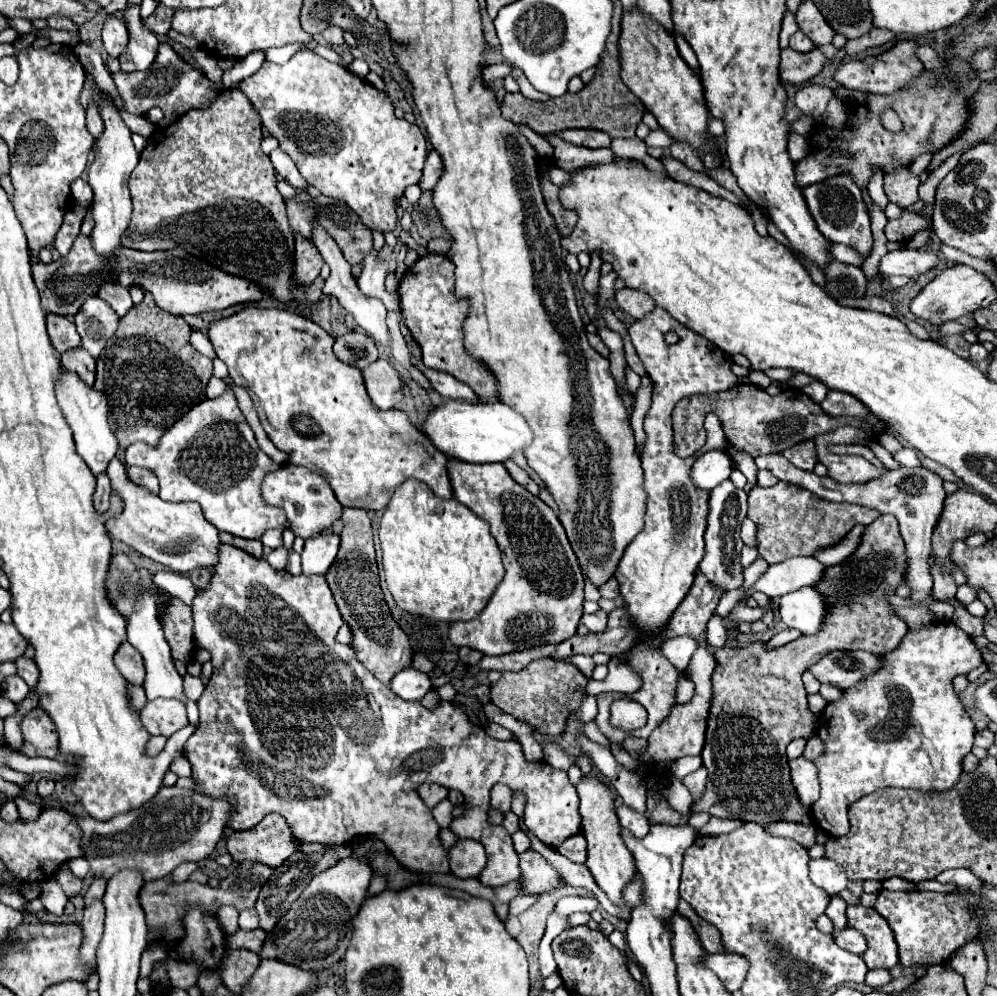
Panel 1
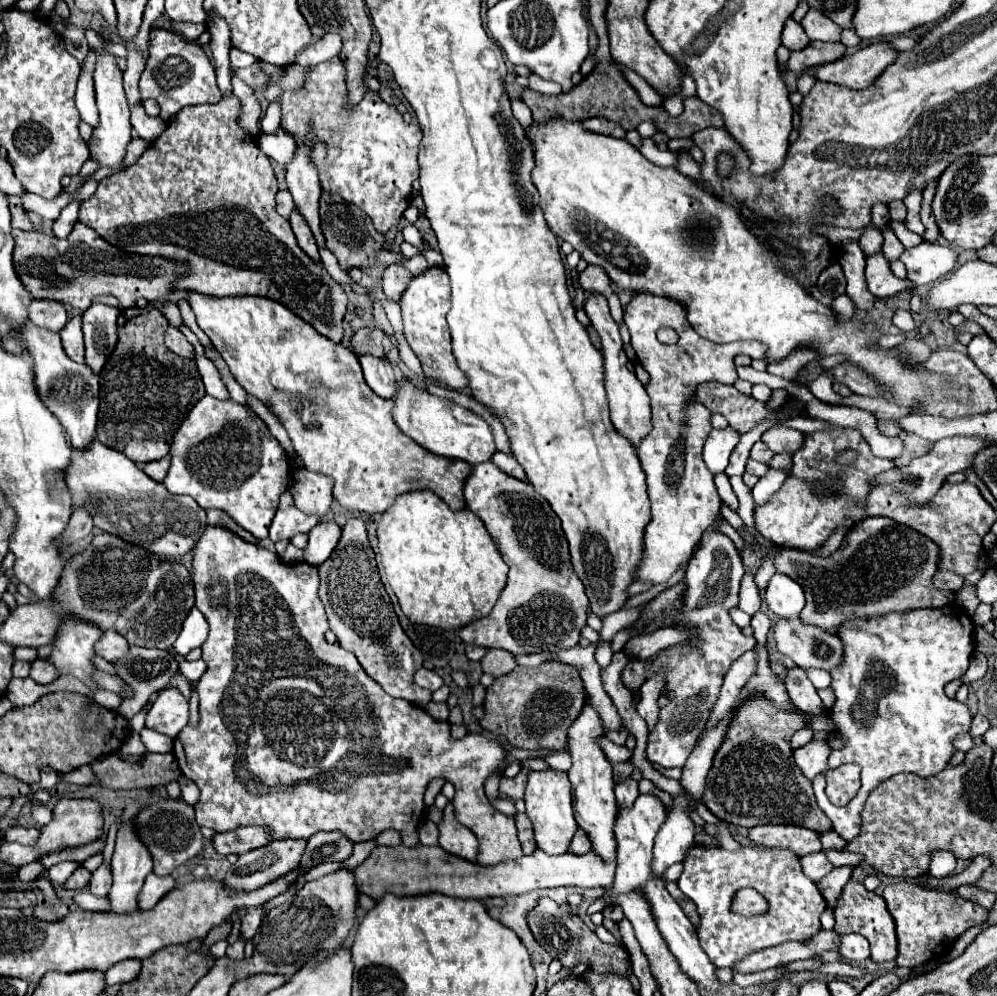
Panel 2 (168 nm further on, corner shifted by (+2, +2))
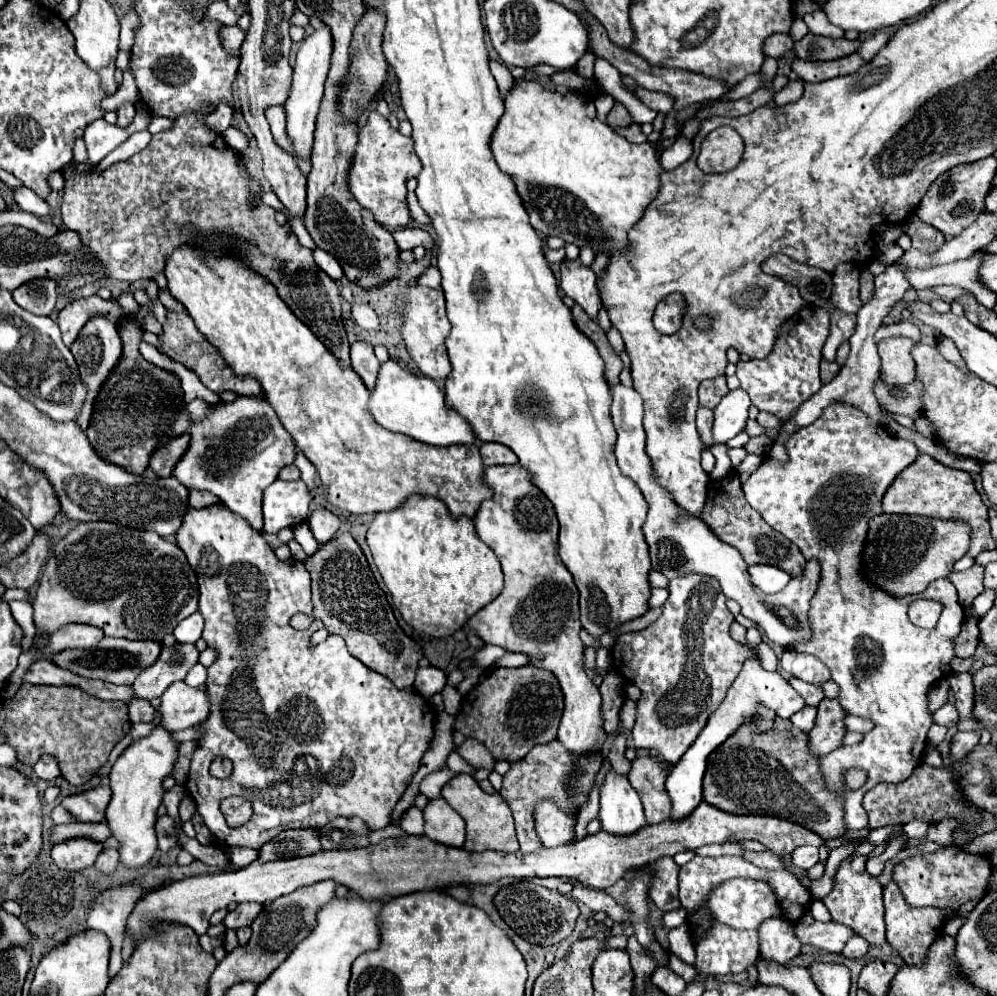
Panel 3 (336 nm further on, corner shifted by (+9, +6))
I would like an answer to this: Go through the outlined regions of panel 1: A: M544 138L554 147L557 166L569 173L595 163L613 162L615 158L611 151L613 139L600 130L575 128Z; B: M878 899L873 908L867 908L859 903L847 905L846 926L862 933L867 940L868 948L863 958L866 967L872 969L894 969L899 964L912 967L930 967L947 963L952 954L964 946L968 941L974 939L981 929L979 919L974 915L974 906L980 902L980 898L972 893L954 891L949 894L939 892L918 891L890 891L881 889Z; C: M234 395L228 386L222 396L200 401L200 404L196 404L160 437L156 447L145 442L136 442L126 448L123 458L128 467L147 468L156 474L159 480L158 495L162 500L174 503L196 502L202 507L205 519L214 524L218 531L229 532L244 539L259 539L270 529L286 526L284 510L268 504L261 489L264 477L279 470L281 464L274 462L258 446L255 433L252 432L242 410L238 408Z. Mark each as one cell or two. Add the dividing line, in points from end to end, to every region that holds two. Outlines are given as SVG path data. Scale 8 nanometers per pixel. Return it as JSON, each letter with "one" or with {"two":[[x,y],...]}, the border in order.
{"A":{"two":[[557,134],[563,139],[585,147],[610,148]]},"B":{"two":[[873,908],[887,921],[893,932],[899,961]]},"C":"one"}

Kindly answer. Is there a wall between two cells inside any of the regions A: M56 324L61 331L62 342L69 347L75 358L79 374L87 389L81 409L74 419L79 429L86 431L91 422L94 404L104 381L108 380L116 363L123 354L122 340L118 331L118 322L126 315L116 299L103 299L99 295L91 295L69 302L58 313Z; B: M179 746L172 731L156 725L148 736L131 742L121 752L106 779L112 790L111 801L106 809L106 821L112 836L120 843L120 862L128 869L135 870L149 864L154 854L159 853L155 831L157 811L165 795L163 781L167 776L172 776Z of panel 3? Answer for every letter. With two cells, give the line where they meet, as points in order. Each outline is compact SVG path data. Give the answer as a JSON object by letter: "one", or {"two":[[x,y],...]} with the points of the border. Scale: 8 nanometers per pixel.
{"A":{"two":[[117,325],[106,317],[95,314],[78,331],[70,347]]},"B":"one"}

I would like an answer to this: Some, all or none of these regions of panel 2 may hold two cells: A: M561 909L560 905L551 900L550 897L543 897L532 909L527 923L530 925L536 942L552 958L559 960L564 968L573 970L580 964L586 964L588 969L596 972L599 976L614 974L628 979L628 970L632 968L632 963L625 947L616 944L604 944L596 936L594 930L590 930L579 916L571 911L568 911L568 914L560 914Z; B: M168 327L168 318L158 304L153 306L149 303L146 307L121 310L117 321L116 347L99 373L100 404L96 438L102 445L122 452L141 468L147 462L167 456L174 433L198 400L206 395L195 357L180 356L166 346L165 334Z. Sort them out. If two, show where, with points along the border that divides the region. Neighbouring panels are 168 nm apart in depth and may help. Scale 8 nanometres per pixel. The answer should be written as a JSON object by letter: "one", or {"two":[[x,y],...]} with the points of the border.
{"A":"one","B":"one"}

